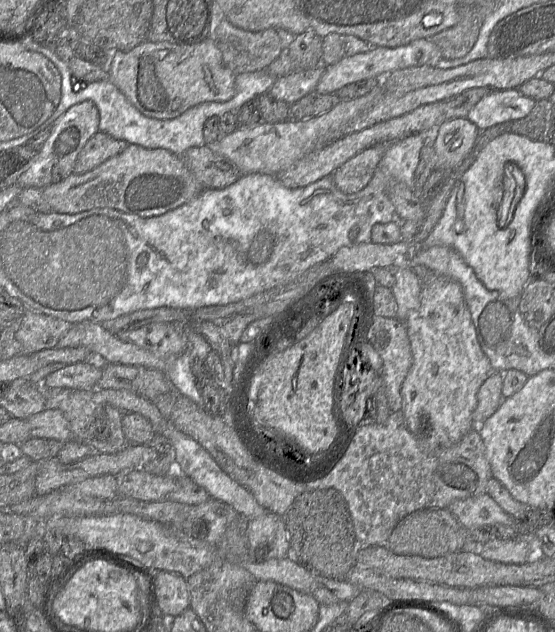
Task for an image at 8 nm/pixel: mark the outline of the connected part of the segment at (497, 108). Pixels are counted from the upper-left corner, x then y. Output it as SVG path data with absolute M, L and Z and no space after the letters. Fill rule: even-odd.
M518 89L491 90L468 113L467 119L478 130L526 117L536 101L522 95Z

